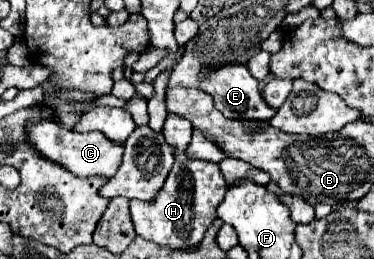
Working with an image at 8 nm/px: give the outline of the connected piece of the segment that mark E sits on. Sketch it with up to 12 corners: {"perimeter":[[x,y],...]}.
{"perimeter":[[240,63],[206,69],[200,89],[228,119],[270,121],[274,109]]}

